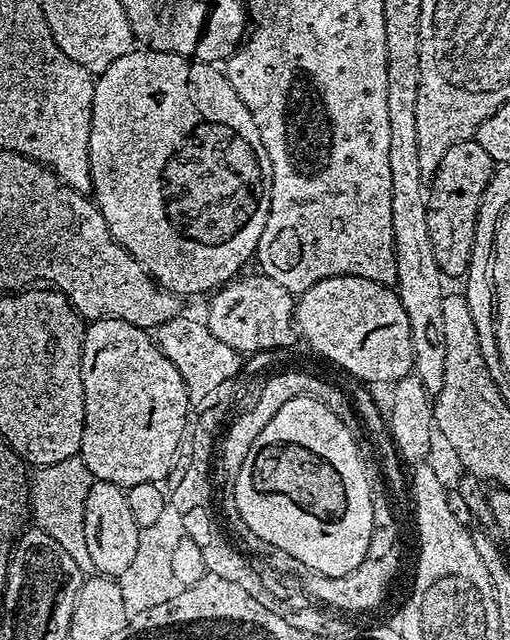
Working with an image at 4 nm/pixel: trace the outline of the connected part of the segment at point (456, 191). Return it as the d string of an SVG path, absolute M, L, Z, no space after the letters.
M476 138L459 141L443 153L443 161L439 161L439 169L432 175L427 187L427 233L431 237L435 261L442 276L449 278L450 275L458 280L468 276L474 262L473 246L479 207L494 172L491 153L487 153Z

